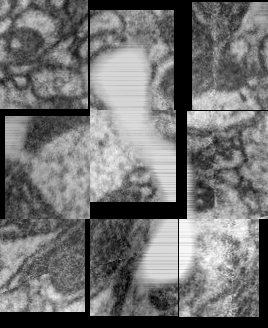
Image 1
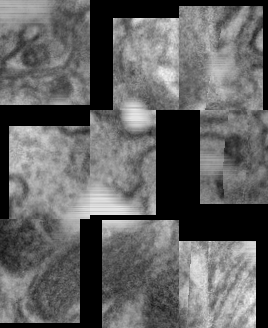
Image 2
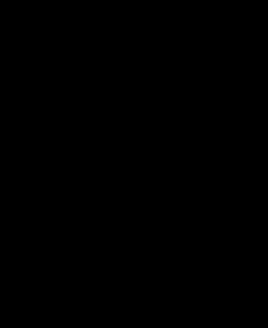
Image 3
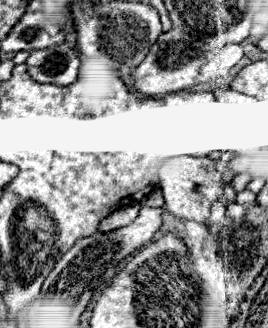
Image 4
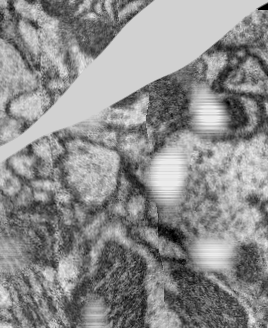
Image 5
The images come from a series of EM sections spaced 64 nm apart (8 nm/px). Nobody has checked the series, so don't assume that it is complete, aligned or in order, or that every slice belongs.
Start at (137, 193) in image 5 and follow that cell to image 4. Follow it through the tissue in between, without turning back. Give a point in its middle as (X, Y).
(66, 294)

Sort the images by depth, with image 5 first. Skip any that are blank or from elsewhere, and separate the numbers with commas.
5, 4, 2, 1

